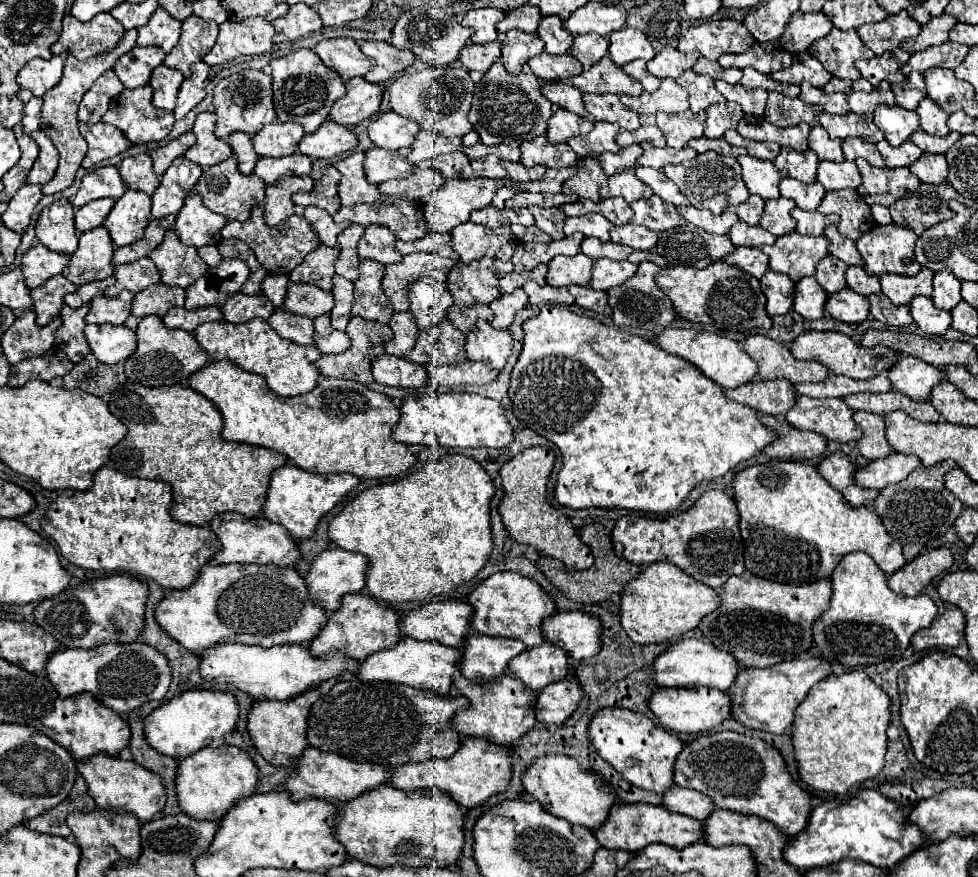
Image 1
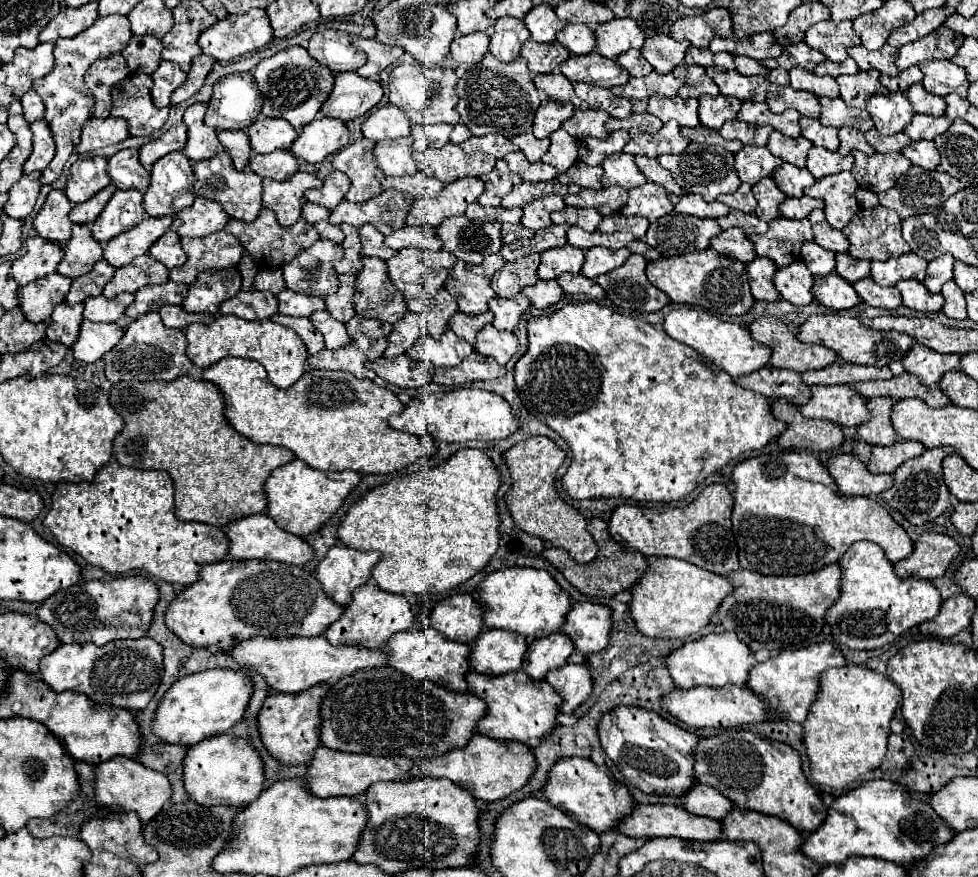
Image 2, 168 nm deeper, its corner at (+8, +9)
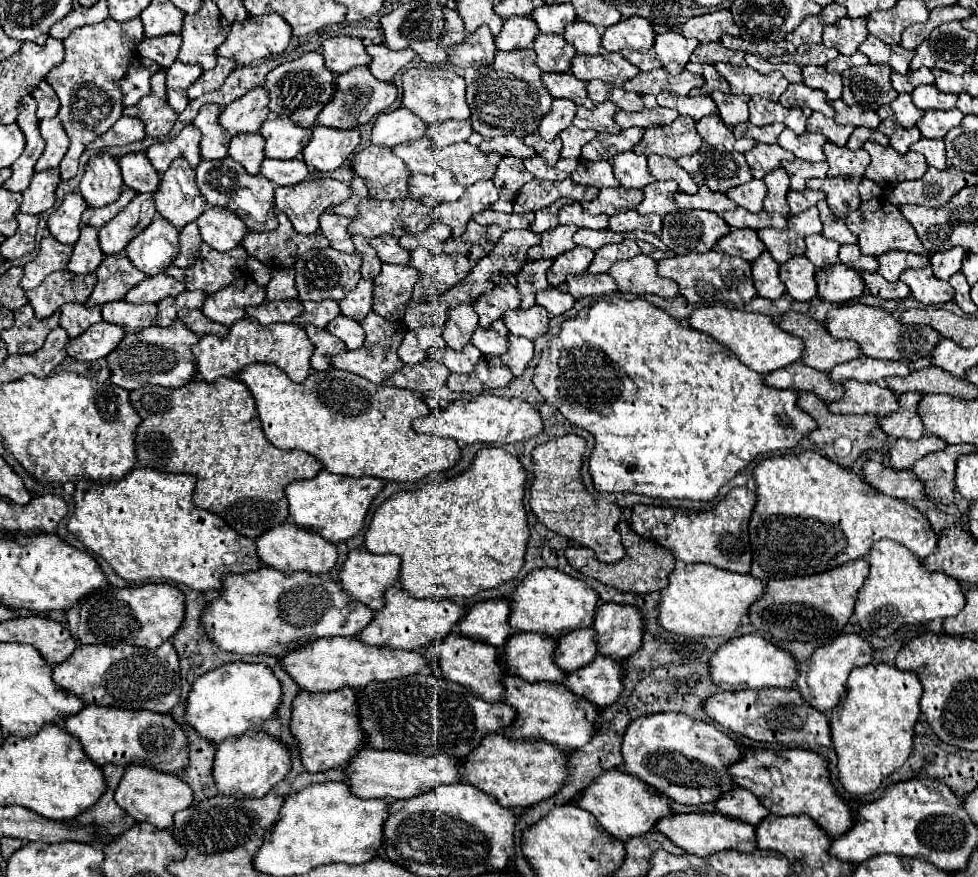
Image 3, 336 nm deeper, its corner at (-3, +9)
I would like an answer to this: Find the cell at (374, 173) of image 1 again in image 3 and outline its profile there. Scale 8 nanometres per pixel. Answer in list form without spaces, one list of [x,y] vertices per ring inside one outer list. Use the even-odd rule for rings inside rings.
[[[427,137],[415,139],[415,141],[411,141],[411,143],[399,143],[399,145],[393,147],[393,153],[403,159],[403,163],[407,165],[407,169],[409,169],[411,173],[423,173],[423,175],[431,175],[431,173],[437,171],[437,163],[435,163],[435,157],[433,157],[433,150],[437,151],[437,149],[431,149]]]

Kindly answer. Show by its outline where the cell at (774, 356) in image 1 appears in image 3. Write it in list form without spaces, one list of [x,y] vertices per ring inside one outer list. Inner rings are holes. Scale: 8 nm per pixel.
[[[787,311],[779,317],[779,327],[803,341],[805,351],[801,363],[807,367],[829,373],[835,365],[857,359],[861,355],[861,349],[855,341],[833,339],[819,321],[807,315]]]

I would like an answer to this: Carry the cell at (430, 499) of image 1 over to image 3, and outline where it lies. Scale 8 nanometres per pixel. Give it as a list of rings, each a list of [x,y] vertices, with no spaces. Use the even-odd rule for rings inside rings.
[[[483,447],[473,457],[467,471],[449,481],[426,484],[417,491],[401,491],[381,503],[365,533],[365,547],[371,553],[395,553],[401,557],[399,581],[417,599],[427,597],[471,597],[481,589],[493,589],[513,579],[523,567],[529,539],[527,515],[523,507],[525,489],[523,465],[505,449]]]

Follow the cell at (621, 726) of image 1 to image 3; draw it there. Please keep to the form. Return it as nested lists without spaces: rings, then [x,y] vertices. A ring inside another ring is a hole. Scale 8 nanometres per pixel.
[[[683,713],[637,717],[623,735],[621,753],[631,775],[683,805],[713,803],[733,789],[727,765],[741,759],[741,751],[731,737],[721,733],[715,725],[695,721]]]

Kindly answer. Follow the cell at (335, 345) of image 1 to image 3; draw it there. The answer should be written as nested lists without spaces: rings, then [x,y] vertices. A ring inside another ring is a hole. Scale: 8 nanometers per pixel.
[[[337,315],[333,321],[329,321],[327,331],[333,333],[335,337],[339,337],[347,345],[347,349],[351,349],[351,351],[359,349],[363,345],[363,339],[365,339],[363,327],[345,315]]]

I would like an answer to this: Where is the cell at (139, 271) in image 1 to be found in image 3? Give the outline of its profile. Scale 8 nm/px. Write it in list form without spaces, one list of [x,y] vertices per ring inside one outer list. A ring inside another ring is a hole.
[[[165,271],[145,277],[139,285],[129,289],[125,301],[127,303],[157,303],[167,295],[179,295],[185,291],[185,285],[173,277],[169,277]]]

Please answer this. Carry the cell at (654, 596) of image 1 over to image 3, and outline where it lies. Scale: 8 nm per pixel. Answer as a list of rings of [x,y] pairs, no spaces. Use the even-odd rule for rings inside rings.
[[[691,563],[677,567],[669,575],[669,585],[661,591],[657,607],[659,625],[669,633],[683,637],[715,637],[731,635],[741,619],[747,615],[749,605],[763,593],[761,579],[753,575],[741,575],[721,571],[707,563]]]

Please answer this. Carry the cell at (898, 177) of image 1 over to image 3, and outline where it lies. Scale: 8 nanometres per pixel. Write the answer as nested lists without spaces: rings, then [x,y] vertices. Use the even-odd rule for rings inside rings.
[[[867,141],[863,149],[871,155],[865,177],[875,181],[881,189],[893,189],[907,179],[921,179],[927,171],[927,161],[919,153],[909,151],[901,155],[893,147],[881,147],[873,141]]]

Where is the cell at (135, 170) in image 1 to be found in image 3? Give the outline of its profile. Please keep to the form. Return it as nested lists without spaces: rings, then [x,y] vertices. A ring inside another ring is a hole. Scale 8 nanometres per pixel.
[[[127,153],[119,159],[123,183],[137,193],[155,193],[159,187],[159,173],[149,163],[145,153]]]

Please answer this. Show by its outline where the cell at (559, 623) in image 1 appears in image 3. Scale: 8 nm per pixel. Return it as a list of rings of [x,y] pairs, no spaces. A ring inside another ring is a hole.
[[[601,603],[595,613],[593,629],[597,637],[605,637],[597,639],[599,655],[623,661],[635,653],[635,649],[639,649],[643,637],[643,619],[631,605]]]

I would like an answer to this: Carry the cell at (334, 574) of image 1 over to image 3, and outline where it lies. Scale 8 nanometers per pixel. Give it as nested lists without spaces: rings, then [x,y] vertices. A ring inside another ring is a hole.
[[[351,549],[339,569],[339,583],[351,599],[377,611],[383,605],[383,591],[399,579],[399,565],[401,559],[397,555],[373,555],[367,549]]]

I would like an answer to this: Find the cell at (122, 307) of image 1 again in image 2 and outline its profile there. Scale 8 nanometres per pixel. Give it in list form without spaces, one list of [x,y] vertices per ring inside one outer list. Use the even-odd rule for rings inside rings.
[[[120,293],[120,297],[108,301],[104,295],[102,297],[88,297],[88,301],[84,301],[84,319],[88,321],[118,321],[126,307],[134,303],[134,295],[130,293]]]

